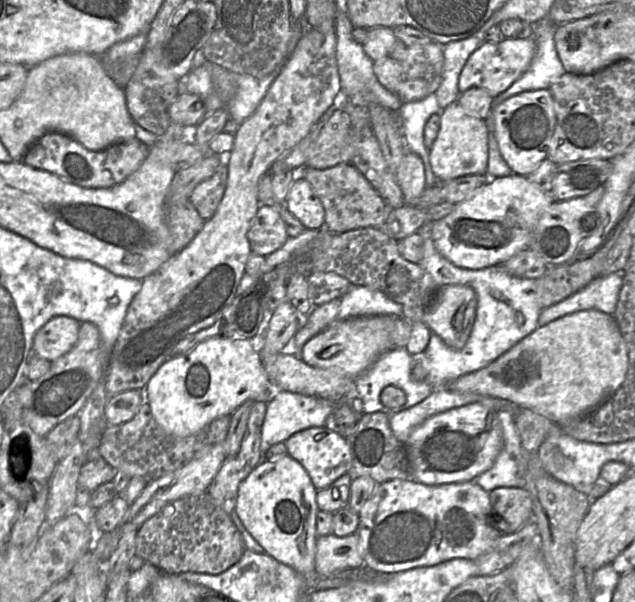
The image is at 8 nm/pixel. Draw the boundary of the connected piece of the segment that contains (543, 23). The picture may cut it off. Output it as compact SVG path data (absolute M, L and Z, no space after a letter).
M548 17L526 25L534 38L536 51L528 69L503 93L492 101L492 109L507 98L525 91L548 89L566 73L555 48L554 33L557 28Z

